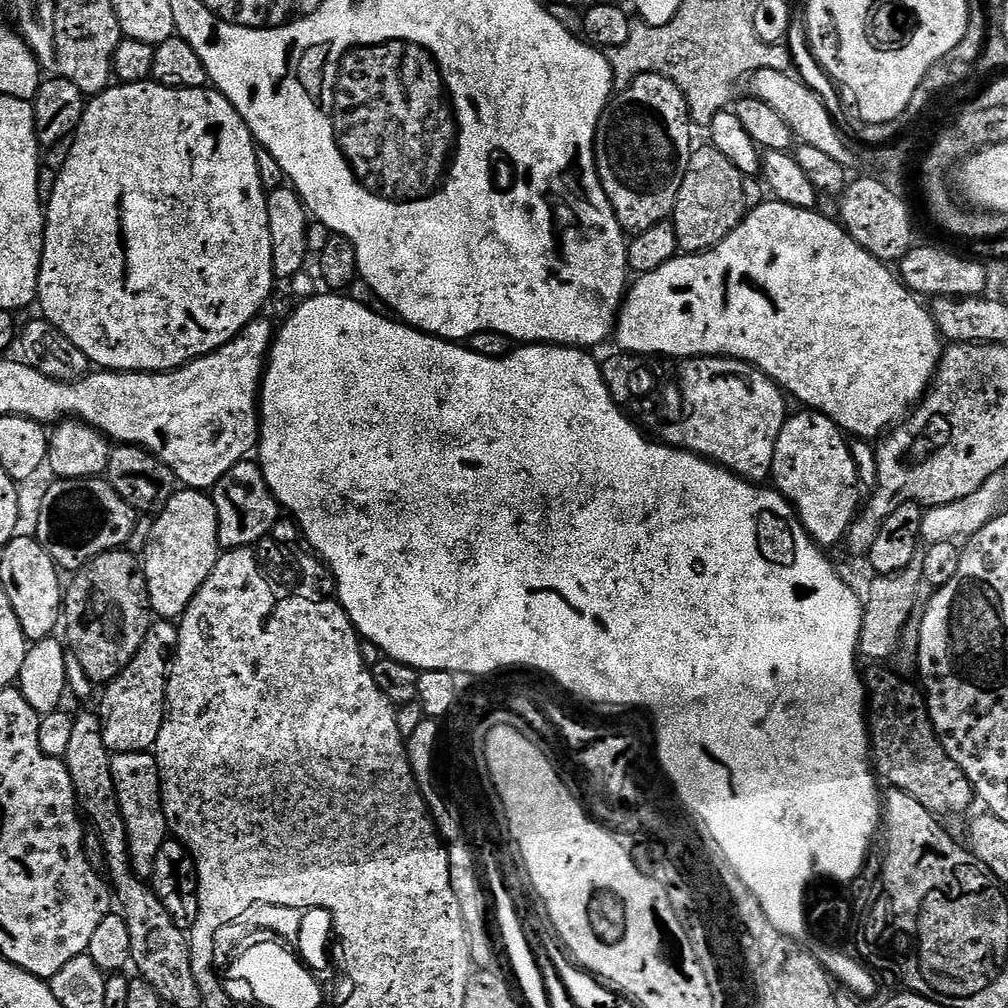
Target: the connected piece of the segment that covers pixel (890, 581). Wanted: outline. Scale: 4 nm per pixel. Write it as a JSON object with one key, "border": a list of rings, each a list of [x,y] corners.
{"border":[[[924,549],[915,552],[909,566],[898,575],[877,576],[872,578],[868,596],[866,592],[864,624],[860,631],[859,653],[868,658],[891,659],[896,653],[901,640],[902,630],[910,618],[916,603],[917,587],[924,579],[926,556]]]}

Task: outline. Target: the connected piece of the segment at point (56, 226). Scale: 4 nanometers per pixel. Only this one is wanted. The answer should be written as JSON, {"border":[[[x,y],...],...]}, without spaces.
{"border":[[[147,80],[141,84],[122,84],[109,86],[98,96],[93,96],[87,101],[87,108],[82,114],[81,124],[71,137],[72,149],[68,152],[68,157],[64,160],[64,165],[60,168],[60,177],[52,184],[52,193],[46,196],[46,211],[44,214],[44,249],[42,250],[42,262],[40,263],[40,273],[38,274],[38,308],[43,319],[49,320],[97,369],[109,372],[172,372],[176,368],[182,368],[190,361],[196,360],[200,356],[210,354],[218,350],[226,342],[234,339],[250,321],[257,319],[261,315],[260,307],[268,300],[268,295],[272,292],[274,285],[274,273],[272,270],[272,247],[270,246],[270,218],[268,217],[268,197],[262,186],[262,178],[259,177],[259,164],[256,157],[258,147],[256,139],[252,137],[251,130],[246,126],[246,122],[234,110],[234,106],[221,92],[209,86],[207,88],[167,88],[152,80]]]}

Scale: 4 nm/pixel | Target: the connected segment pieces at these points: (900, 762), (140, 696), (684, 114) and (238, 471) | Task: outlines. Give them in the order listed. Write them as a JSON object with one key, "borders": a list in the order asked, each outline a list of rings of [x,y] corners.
{"borders":[[[[888,666],[866,672],[866,692],[870,697],[868,735],[874,771],[885,785],[910,794],[910,798],[922,802],[936,816],[956,816],[966,811],[972,800],[974,804],[972,784],[962,774],[958,762],[946,754],[944,742],[932,725],[927,699],[910,681]]],[[[157,619],[126,670],[122,670],[122,674],[118,674],[118,678],[111,680],[103,689],[102,723],[109,752],[146,752],[155,749],[166,715],[168,673],[179,641],[179,627],[171,620]]],[[[656,72],[634,78],[630,87],[617,91],[609,100],[596,127],[596,169],[625,233],[645,232],[650,230],[650,226],[665,223],[673,215],[693,154],[692,128],[694,124],[684,91],[673,80]]],[[[255,459],[240,460],[232,469],[216,483],[210,495],[220,523],[220,543],[225,549],[252,548],[259,540],[264,540],[268,535],[273,535],[276,523],[282,519],[282,509],[274,493],[265,486],[264,471]]]]}

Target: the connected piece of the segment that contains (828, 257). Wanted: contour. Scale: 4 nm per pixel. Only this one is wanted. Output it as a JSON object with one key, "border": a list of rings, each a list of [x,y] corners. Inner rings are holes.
{"border":[[[772,198],[751,209],[725,240],[708,251],[692,255],[678,254],[673,260],[666,262],[666,266],[658,266],[658,270],[637,275],[620,306],[620,315],[616,317],[615,347],[622,352],[636,352],[645,358],[727,356],[733,360],[747,360],[759,372],[765,372],[774,383],[780,385],[791,399],[793,396],[804,403],[801,405],[805,409],[829,416],[845,433],[871,442],[883,437],[889,429],[901,423],[910,410],[915,409],[931,388],[932,381],[936,378],[936,369],[940,367],[942,337],[931,311],[919,304],[921,301],[904,287],[897,273],[893,269],[891,272],[888,269],[891,267],[885,261],[874,259],[861,244],[854,242],[854,238],[833,217],[832,220],[823,216],[820,210],[786,206],[782,201]]]}

